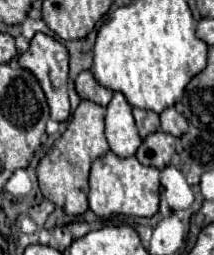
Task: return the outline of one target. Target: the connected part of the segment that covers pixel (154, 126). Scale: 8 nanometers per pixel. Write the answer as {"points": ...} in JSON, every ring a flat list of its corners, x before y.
{"points":[[133,109,133,117,135,117,141,139,145,139,147,135,159,131,159,115,157,113,143,111,143,109]]}

